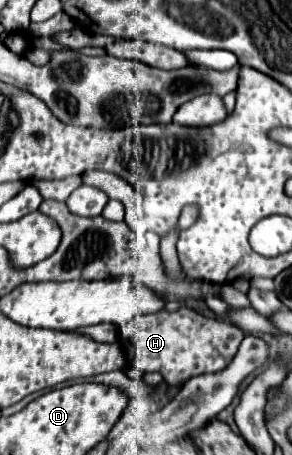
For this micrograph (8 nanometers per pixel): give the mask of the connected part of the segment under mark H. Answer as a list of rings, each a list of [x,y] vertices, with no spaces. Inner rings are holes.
[[[188,307],[178,311],[162,309],[152,315],[136,315],[120,333],[122,345],[128,343],[128,357],[132,367],[138,371],[160,373],[170,387],[182,385],[194,375],[226,369],[244,337],[246,335],[238,327],[218,319],[206,319]]]

